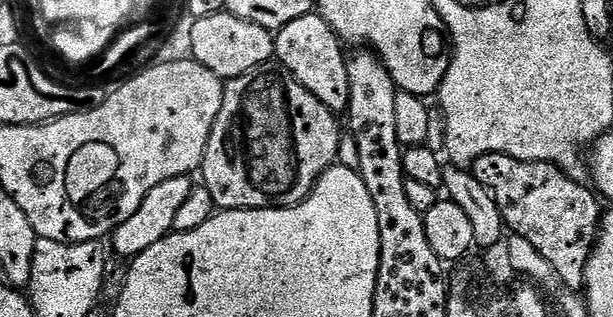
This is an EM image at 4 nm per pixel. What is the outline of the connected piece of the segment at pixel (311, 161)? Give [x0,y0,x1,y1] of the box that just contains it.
[200,62,343,210]

